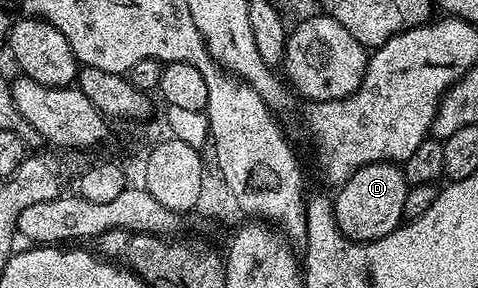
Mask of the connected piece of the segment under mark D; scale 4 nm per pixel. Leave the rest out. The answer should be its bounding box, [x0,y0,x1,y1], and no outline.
[330,161,409,244]

